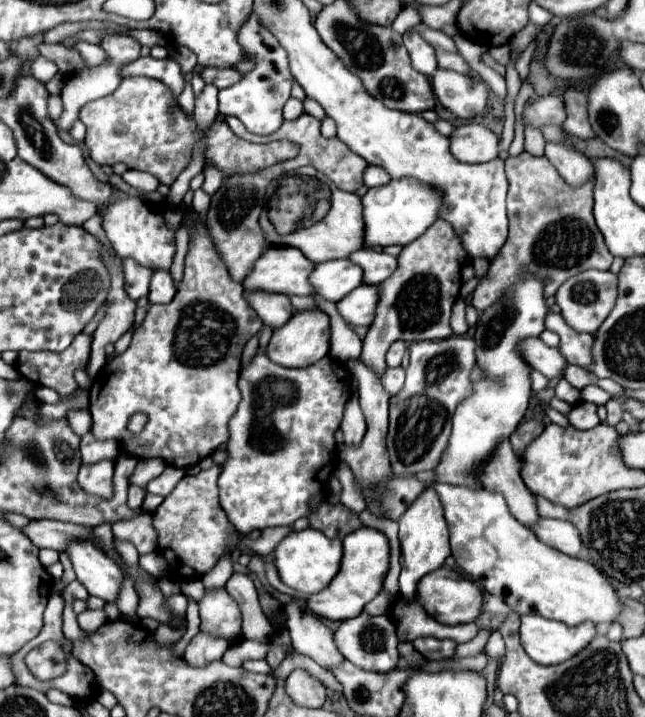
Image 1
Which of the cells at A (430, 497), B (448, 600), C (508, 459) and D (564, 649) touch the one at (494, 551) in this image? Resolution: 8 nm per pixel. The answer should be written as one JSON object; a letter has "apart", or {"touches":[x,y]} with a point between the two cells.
{"A":{"touches":[444,516]},"B":{"touches":[470,579]},"C":{"touches":[506,506]},"D":{"touches":[561,621]}}

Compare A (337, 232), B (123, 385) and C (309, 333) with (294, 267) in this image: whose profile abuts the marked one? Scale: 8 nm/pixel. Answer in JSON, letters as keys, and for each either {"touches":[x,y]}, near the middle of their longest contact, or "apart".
{"A":{"touches":[296,248]},"B":{"touches":[243,290]},"C":"apart"}

